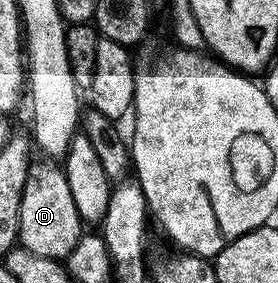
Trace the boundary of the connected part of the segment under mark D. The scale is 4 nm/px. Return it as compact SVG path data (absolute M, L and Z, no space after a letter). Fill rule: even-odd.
M33 162L28 169L26 189L22 193L18 243L38 257L64 261L74 249L74 245L78 245L82 234L82 220L78 205L74 205L74 196L70 194L70 185L63 170L55 162L43 162Z

